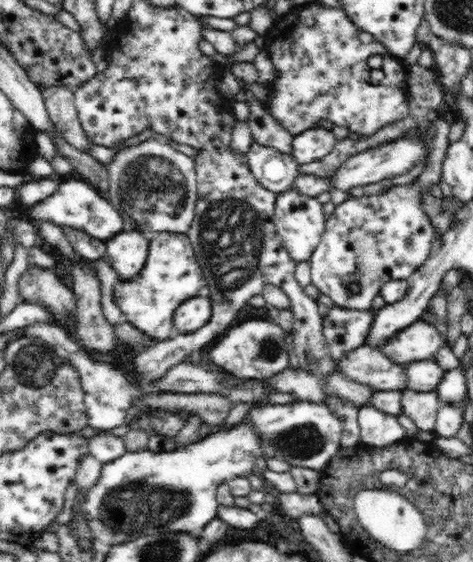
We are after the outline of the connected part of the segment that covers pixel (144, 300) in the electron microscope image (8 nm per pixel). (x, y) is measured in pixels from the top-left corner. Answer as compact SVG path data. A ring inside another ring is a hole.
M163 231L149 238L147 259L139 275L135 275L135 279L120 279L116 283L113 301L122 311L122 319L150 339L167 341L178 335L174 327L175 309L183 301L199 296L201 287L205 286L204 273L188 236Z

